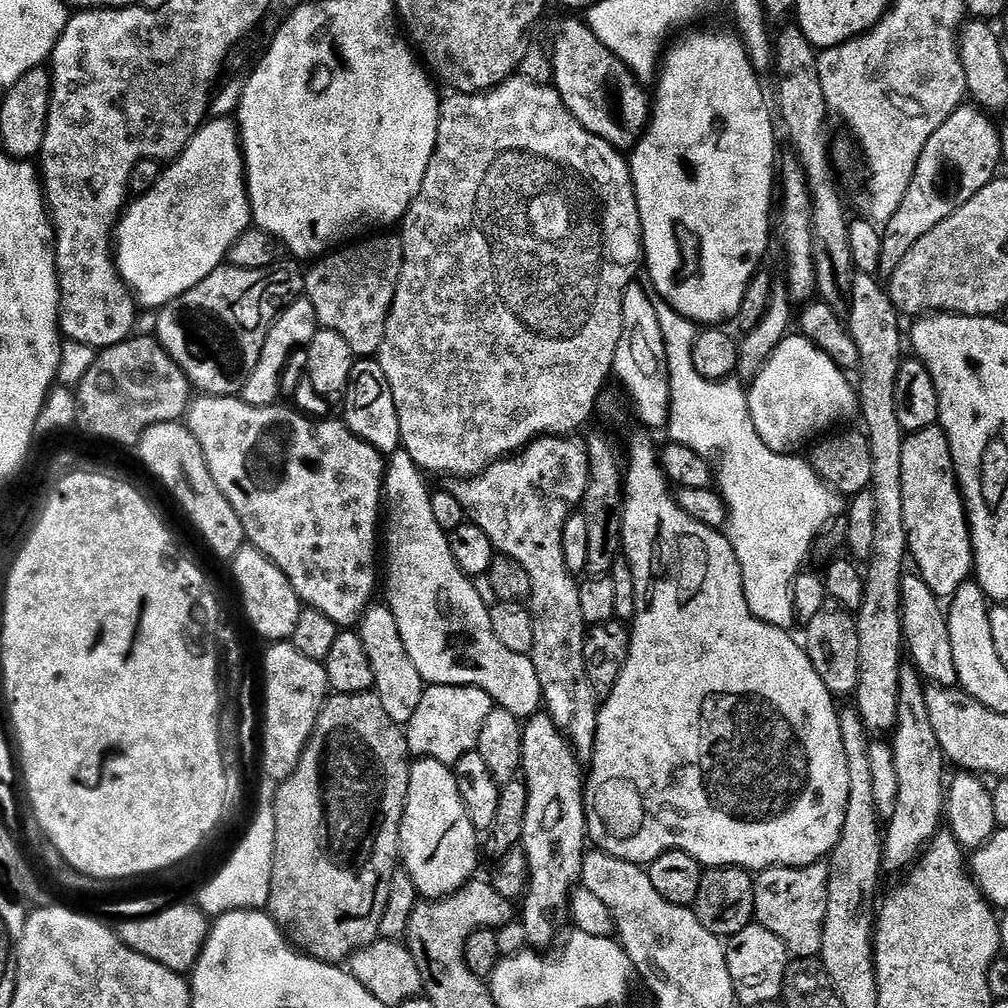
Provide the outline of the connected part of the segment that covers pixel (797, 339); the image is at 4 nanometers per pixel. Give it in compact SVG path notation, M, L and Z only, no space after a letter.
M785 336L778 350L770 354L766 366L762 366L762 370L750 381L750 387L747 389L750 418L754 422L754 430L758 430L758 438L762 438L762 442L766 442L770 450L792 454L799 449L796 448L799 444L806 443L811 436L819 437L827 433L832 428L831 424L836 424L839 420L846 419L851 412L857 411L857 389L853 381L850 382L847 378L849 377L845 370L807 336Z

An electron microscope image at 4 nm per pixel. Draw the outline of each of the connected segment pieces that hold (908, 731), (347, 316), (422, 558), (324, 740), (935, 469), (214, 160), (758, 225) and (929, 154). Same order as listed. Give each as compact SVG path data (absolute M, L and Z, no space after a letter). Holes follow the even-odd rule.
M904 666L898 686L897 722L890 736L894 770L898 770L898 802L882 832L885 873L909 869L941 829L946 816L946 757L934 726L930 726L925 691L925 681L915 667Z
M376 234L373 240L361 239L329 251L311 265L312 269L307 269L304 277L304 292L314 306L314 314L318 314L321 329L342 334L360 358L379 353L382 334L386 334L386 318L402 274L404 241L399 235L384 235L388 234Z
M403 448L397 449L391 453L390 459L386 464L384 474L384 494L382 497L382 540L388 545L383 545L382 552L388 555L388 597L386 603L388 609L394 614L394 618L398 622L398 634L402 634L402 642L406 646L406 654L410 654L410 662L414 662L414 666L418 666L418 674L422 674L425 685L431 686L441 684L442 686L470 686L471 688L487 689L488 684L496 684L496 688L500 693L495 693L494 700L499 707L510 710L510 714L521 718L529 718L539 713L542 708L544 695L542 694L542 686L538 682L538 670L534 670L534 662L531 655L520 655L508 649L502 644L495 633L492 625L492 613L490 605L480 597L480 592L475 588L473 577L467 576L460 569L458 562L454 562L454 554L450 554L450 542L448 541L448 533L442 530L442 526L438 526L438 522L434 519L434 506L432 505L432 492L428 484L424 481L425 473L415 464L414 458L410 458L407 451Z
M375 691L371 692L358 692L356 694L332 694L329 695L327 702L324 704L324 709L320 711L320 717L318 718L318 722L316 723L316 728L313 730L311 734L311 738L308 739L307 746L305 746L302 754L302 758L299 760L298 766L295 768L294 774L290 776L290 778L281 781L277 787L278 790L276 792L275 798L272 798L272 805L275 810L275 856L274 862L272 863L271 868L271 882L270 882L270 898L268 899L267 912L269 916L276 921L277 924L280 925L281 929L285 932L285 935L288 937L289 941L299 950L304 952L305 955L309 955L314 957L316 960L326 961L328 963L340 964L344 961L347 961L353 954L355 954L359 949L364 948L365 946L373 943L378 937L380 933L380 924L382 920L382 914L385 913L386 901L389 898L390 894L390 884L393 882L393 876L398 870L400 864L400 842L401 836L380 836L380 848L376 848L376 856L372 856L372 852L368 852L368 848L364 848L364 844L360 844L360 842L364 842L364 834L368 832L368 826L370 826L370 788L374 790L374 748L386 748L388 752L388 756L386 756L386 764L398 764L400 766L400 760L402 758L410 758L410 753L408 750L408 737L406 735L405 729L401 727L401 725L395 724L390 718L390 714L386 714L386 710L382 710L382 702L376 697ZM356 856L372 856L372 868L360 868L360 860L356 860Z
M939 426L915 429L905 439L902 450L902 512L905 514L905 532L908 535L907 555L916 563L915 571L930 586L937 598L951 598L974 572L972 532L968 529L968 512L964 508L964 495L956 481L954 462L948 445L948 435Z
M212 118L201 124L197 132L190 138L190 142L184 148L184 151L165 168L168 169L161 174L160 181L149 192L142 193L136 201L133 199L125 207L114 233L114 259L116 269L120 271L120 276L126 281L129 288L131 288L132 294L136 297L137 301L143 307L145 304L146 307L153 308L153 310L163 308L164 305L171 302L174 298L186 294L192 287L197 286L207 275L213 274L216 268L227 261L228 252L234 246L234 242L238 242L238 238L242 238L245 230L253 227L254 224L252 207L250 206L250 198L248 197L248 184L244 180L244 152L240 148L240 130L231 119Z
M704 28L701 32L692 31L696 30L685 31L679 37L681 40L676 45L673 43L663 57L662 67L655 81L656 96L654 92L654 103L650 108L648 126L644 129L644 134L635 148L631 149L630 167L644 239L642 264L643 267L648 267L648 276L652 279L651 287L655 295L661 296L674 311L697 326L724 326L727 320L735 321L739 317L742 298L746 294L748 284L763 265L760 263L768 252L768 230L772 226L772 184L774 188L772 167L776 164L776 128L772 125L773 111L771 114L767 102L764 101L764 90L760 86L761 77L750 62L743 40L732 30L715 32L712 28Z
M960 105L927 140L901 205L882 230L885 239L900 239L901 255L908 253L911 246L922 238L922 234L934 230L939 222L960 209L978 190L984 189L995 179L1003 156L999 127L989 116L977 105Z

